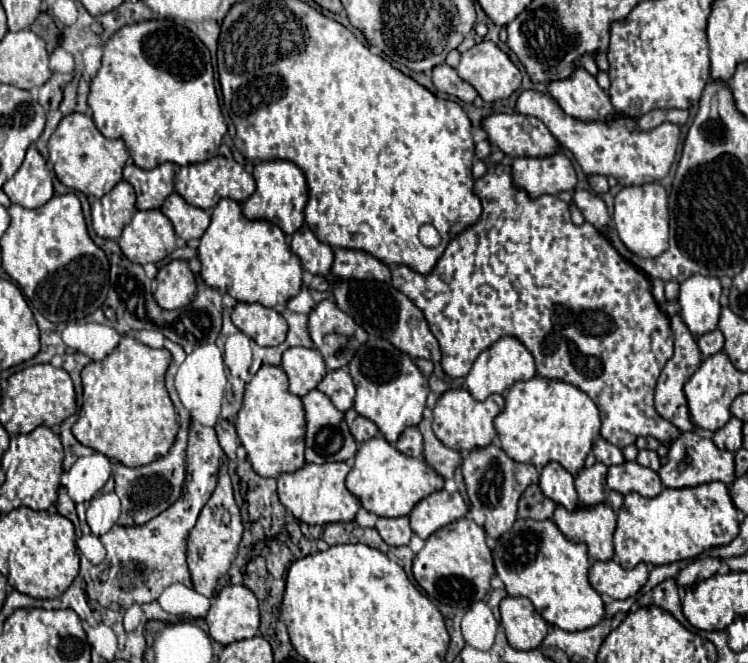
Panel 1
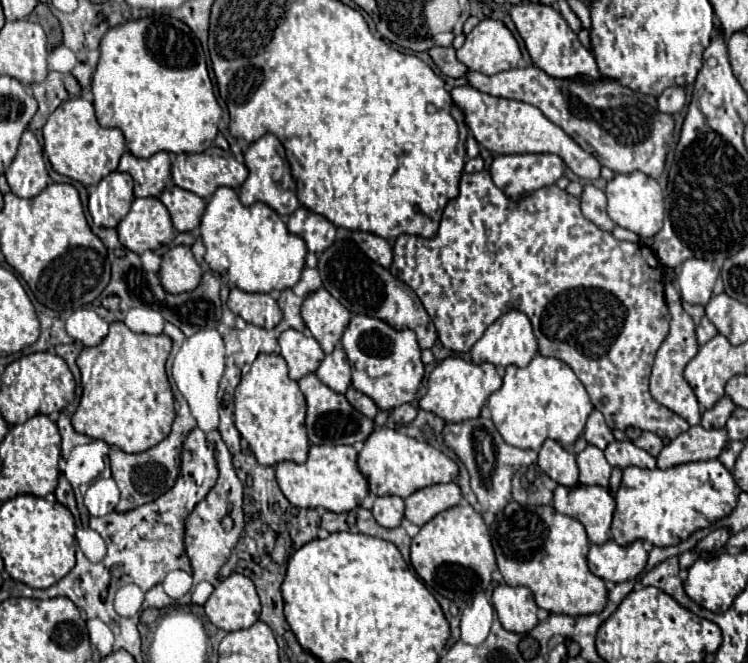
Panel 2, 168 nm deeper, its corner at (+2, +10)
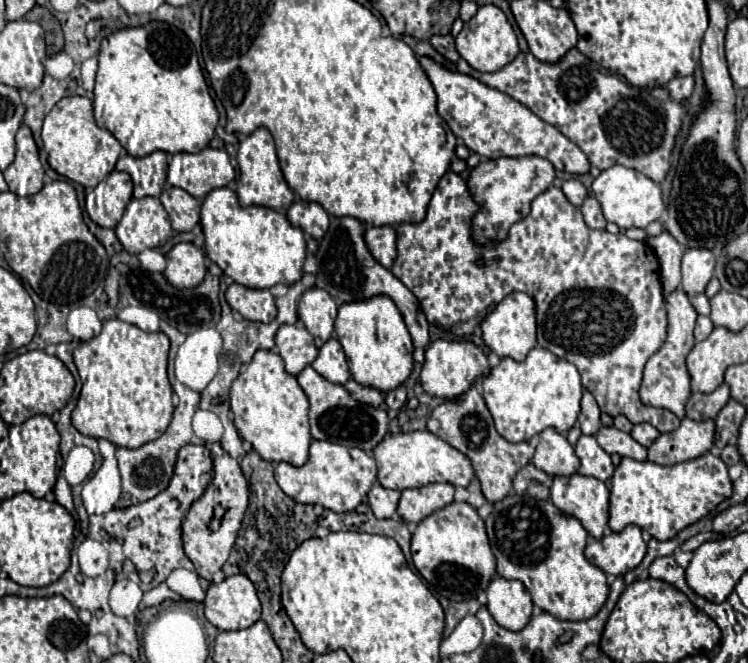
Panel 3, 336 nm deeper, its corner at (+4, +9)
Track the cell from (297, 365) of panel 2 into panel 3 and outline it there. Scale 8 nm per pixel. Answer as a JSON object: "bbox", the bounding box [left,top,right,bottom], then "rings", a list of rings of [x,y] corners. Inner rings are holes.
{"bbox":[276,320,318,376],"rings":[[[300,320],[278,328],[276,350],[286,362],[286,372],[292,376],[298,376],[318,356],[318,348]]]}

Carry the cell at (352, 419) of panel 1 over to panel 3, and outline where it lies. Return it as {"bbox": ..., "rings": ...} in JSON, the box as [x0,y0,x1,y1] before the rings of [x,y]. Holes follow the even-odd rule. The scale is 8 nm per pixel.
{"bbox":[344,380,384,408],"rings":[[[348,380],[348,382],[344,384],[344,388],[348,390],[348,394],[350,394],[352,398],[356,398],[356,400],[362,402],[362,404],[368,404],[368,406],[374,406],[374,408],[378,408],[378,406],[384,404],[384,394],[382,394],[382,392],[372,390],[372,388],[366,388],[366,386],[360,386],[360,384],[356,384],[354,380]]]}

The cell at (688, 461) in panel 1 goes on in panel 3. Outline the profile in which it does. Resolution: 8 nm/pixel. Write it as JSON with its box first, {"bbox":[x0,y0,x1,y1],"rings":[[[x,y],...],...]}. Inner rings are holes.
{"bbox":[648,418,716,466],"rings":[[[684,418],[680,428],[668,434],[660,434],[648,448],[648,460],[660,466],[674,466],[678,462],[694,460],[712,450],[716,440],[714,420],[690,420]]]}

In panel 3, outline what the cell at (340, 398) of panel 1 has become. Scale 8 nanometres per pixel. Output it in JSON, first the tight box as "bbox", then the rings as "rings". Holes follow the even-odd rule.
{"bbox":[312,338,350,384],"rings":[[[330,338],[322,348],[318,358],[312,362],[312,368],[324,376],[328,382],[334,384],[344,384],[350,380],[350,370],[348,362],[344,356],[344,350],[336,338]]]}

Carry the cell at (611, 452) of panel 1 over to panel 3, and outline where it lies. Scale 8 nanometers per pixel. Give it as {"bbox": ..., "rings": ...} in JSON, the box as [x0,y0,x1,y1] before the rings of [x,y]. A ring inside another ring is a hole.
{"bbox":[578,392,602,436],"rings":[[[584,392],[584,398],[582,398],[582,414],[580,414],[578,422],[580,422],[582,434],[596,436],[598,430],[602,428],[602,422],[600,422],[600,408],[598,408],[596,400],[592,398],[592,394],[588,394],[588,392]]]}

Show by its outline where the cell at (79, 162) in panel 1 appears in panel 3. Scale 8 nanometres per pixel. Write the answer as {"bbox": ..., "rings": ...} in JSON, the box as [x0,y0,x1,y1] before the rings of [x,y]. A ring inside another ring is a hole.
{"bbox":[42,96,122,188],"rings":[[[86,96],[62,98],[48,112],[42,126],[42,142],[44,150],[48,152],[48,164],[58,174],[82,184],[84,188],[94,188],[104,176],[108,176],[122,154],[122,146],[114,134],[96,124],[92,116],[92,100]]]}

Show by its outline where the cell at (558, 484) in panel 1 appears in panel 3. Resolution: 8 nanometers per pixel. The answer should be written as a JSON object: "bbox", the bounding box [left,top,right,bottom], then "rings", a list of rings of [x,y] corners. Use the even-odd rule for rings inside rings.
{"bbox":[532,428,580,478],"rings":[[[552,428],[540,434],[540,444],[536,446],[532,462],[548,476],[566,476],[566,478],[576,474],[580,466],[580,460],[576,458],[570,442]]]}

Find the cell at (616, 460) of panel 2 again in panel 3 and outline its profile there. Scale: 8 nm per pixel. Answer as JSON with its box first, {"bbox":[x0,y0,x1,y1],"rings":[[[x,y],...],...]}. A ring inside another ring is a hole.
{"bbox":[596,426,648,462],"rings":[[[602,426],[600,432],[596,434],[596,440],[600,444],[600,448],[608,454],[618,454],[618,456],[628,456],[632,460],[644,462],[648,456],[648,450],[644,446],[640,446],[630,434],[616,430],[616,428],[606,428]]]}

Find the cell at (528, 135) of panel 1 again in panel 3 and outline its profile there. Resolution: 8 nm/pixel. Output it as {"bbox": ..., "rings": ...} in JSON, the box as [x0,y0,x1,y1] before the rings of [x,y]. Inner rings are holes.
{"bbox":[420,58,590,174],"rings":[[[420,58],[420,64],[426,70],[438,94],[440,116],[446,120],[450,130],[464,140],[464,144],[472,152],[478,152],[484,158],[500,158],[500,156],[520,158],[534,154],[548,158],[556,170],[566,170],[570,174],[590,172],[590,162],[586,154],[574,142],[570,142],[558,128],[538,118],[524,104],[516,102],[514,98],[510,98],[500,90],[488,88],[486,84],[478,82],[472,76],[450,72],[430,58]]]}

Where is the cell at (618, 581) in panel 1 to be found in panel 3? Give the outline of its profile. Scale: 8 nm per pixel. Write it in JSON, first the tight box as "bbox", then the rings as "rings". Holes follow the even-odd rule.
{"bbox":[586,526,646,576],"rings":[[[626,526],[618,534],[606,534],[586,546],[586,558],[606,574],[622,576],[634,570],[646,554],[646,544],[638,526]]]}

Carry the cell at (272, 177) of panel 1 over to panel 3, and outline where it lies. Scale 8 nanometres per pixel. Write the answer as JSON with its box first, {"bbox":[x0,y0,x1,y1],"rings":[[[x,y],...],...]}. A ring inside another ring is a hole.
{"bbox":[238,128,294,212],"rings":[[[258,128],[256,132],[252,132],[238,148],[238,168],[240,168],[240,176],[238,176],[238,200],[242,206],[266,206],[278,212],[286,212],[288,206],[292,206],[294,202],[294,194],[288,186],[288,182],[282,176],[280,164],[278,164],[278,156],[276,156],[276,148],[274,148],[274,140],[272,134],[266,128]]]}

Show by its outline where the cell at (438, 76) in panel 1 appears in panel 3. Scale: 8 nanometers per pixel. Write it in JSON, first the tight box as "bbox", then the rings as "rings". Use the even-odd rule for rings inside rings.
{"bbox":[430,34,458,62],"rings":[[[448,34],[448,36],[432,36],[430,38],[430,44],[436,48],[438,54],[442,54],[446,60],[450,62],[458,62],[458,52],[454,48],[454,38]]]}

